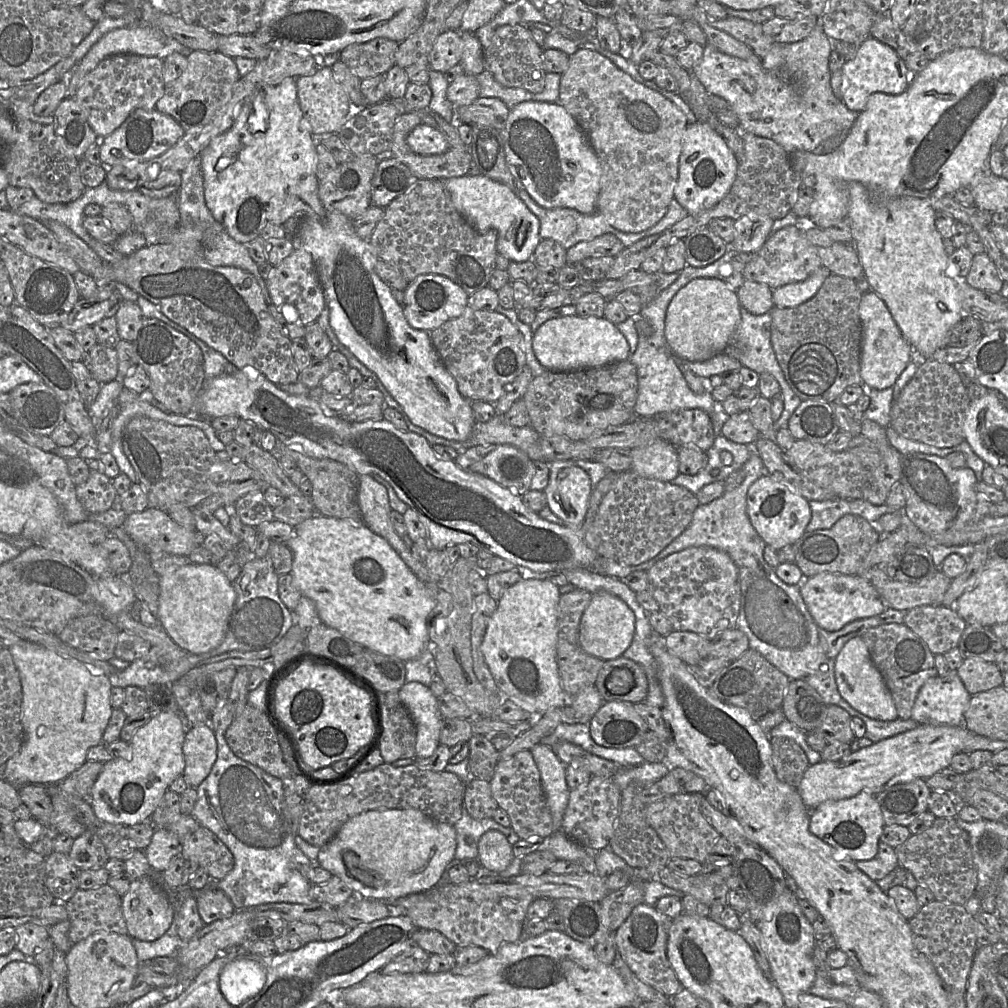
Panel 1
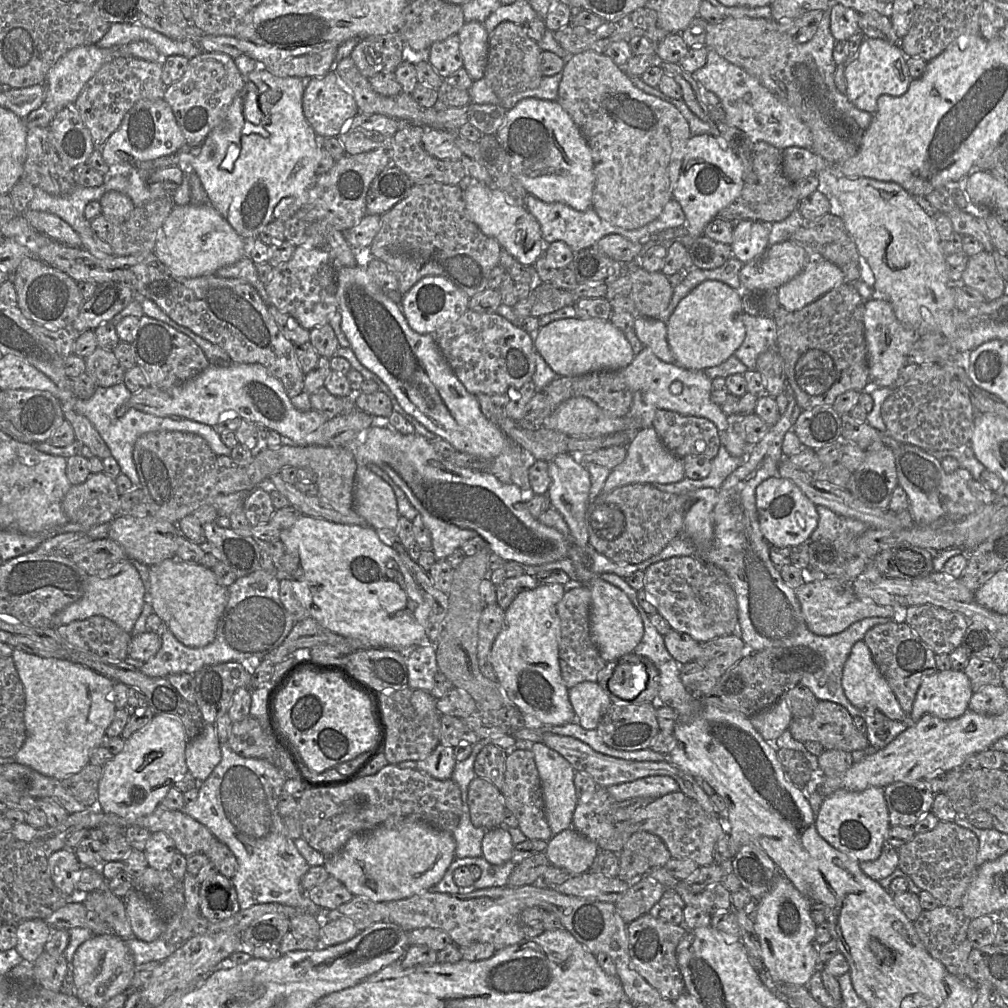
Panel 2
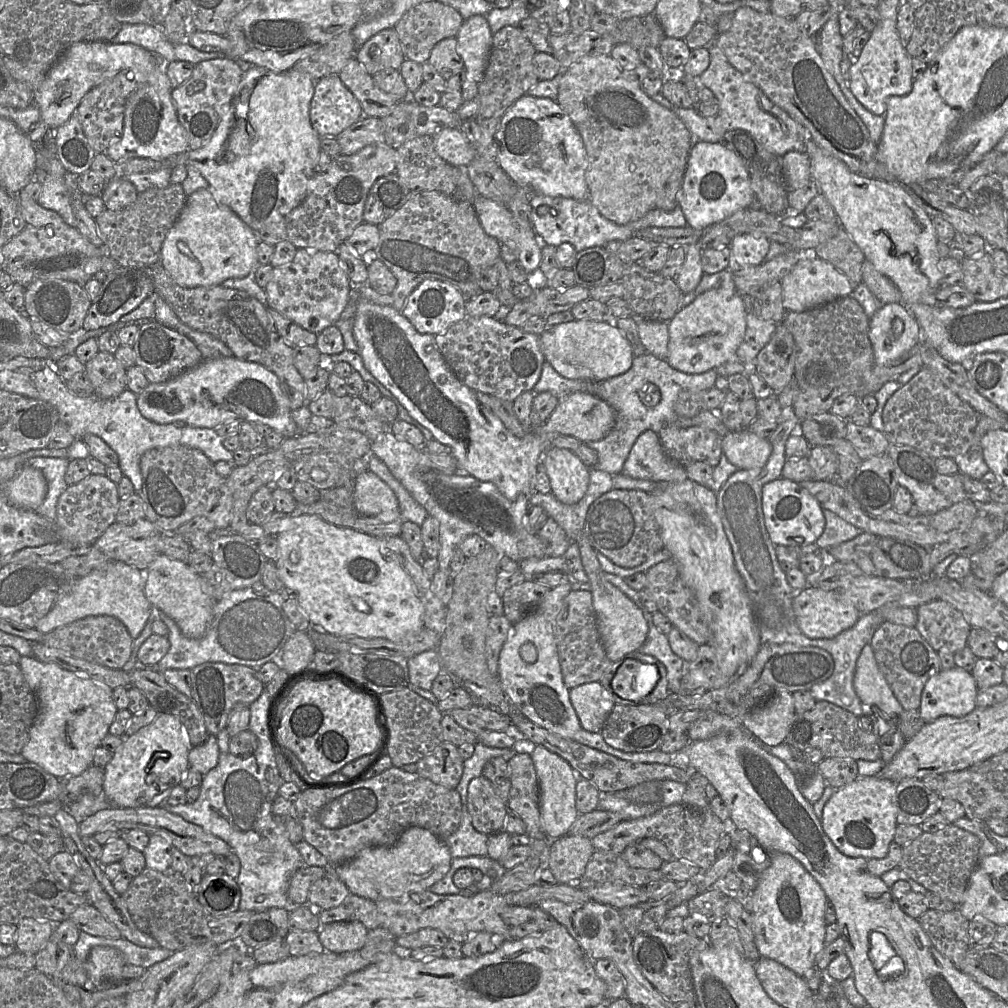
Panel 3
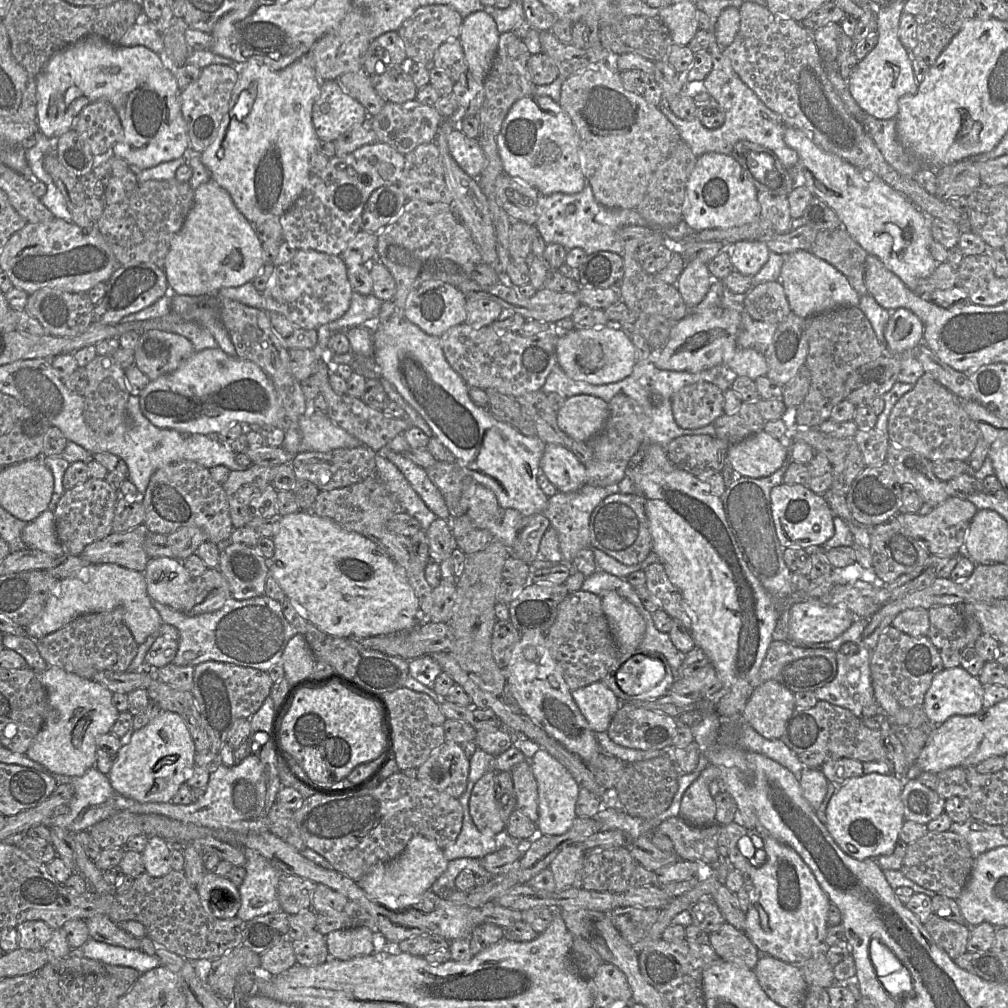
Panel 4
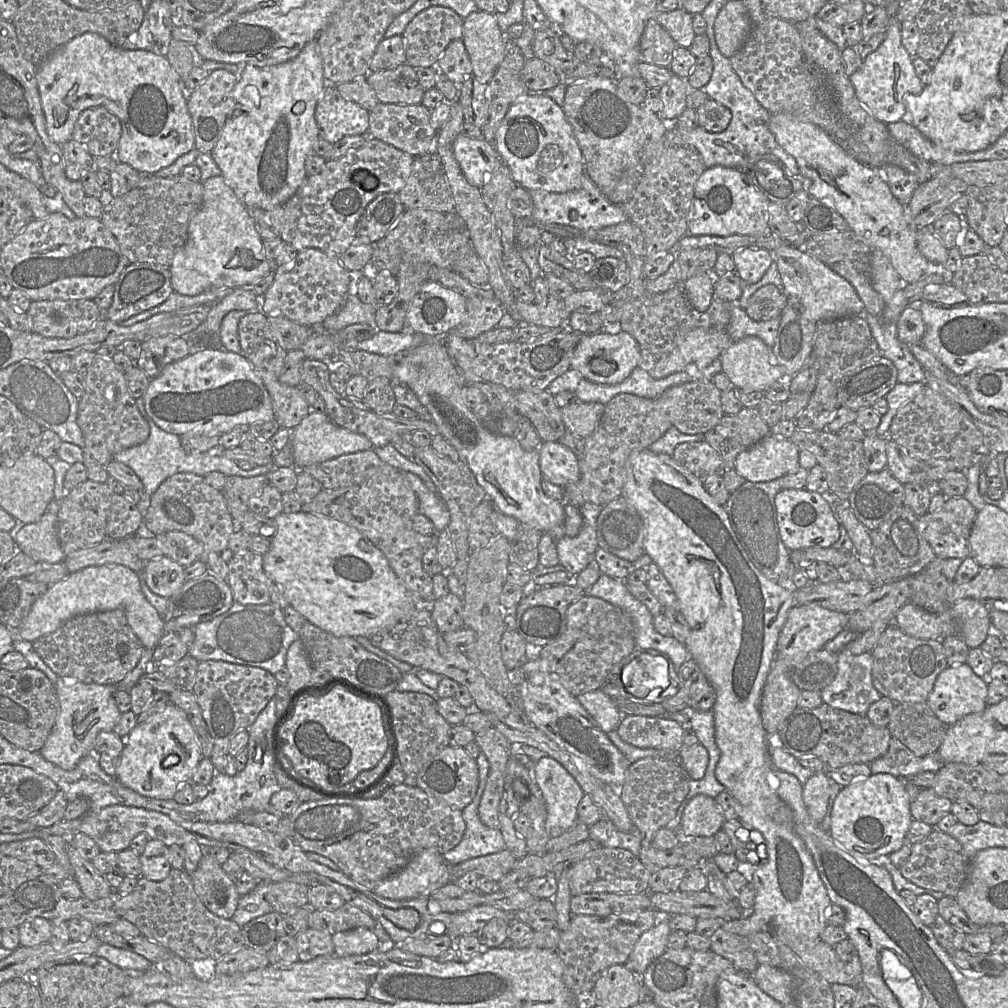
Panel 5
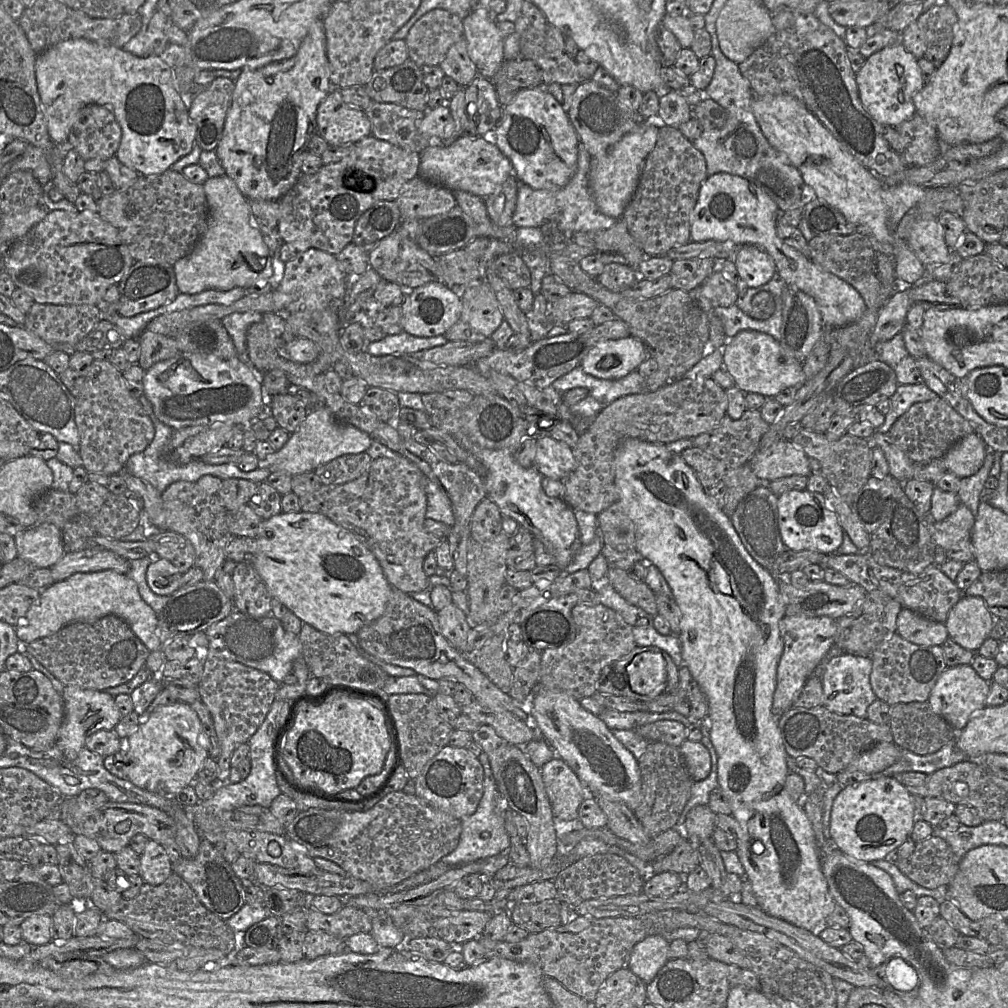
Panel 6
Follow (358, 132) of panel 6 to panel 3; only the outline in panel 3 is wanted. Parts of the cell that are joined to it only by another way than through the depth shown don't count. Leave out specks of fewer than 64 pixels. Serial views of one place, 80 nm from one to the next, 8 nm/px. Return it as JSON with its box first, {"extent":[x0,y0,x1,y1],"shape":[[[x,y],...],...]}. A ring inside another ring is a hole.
{"extent":[309,75,365,137],"shape":[[[330,75],[315,82],[309,117],[320,137],[337,137],[362,116],[365,115],[360,102],[338,75]]]}

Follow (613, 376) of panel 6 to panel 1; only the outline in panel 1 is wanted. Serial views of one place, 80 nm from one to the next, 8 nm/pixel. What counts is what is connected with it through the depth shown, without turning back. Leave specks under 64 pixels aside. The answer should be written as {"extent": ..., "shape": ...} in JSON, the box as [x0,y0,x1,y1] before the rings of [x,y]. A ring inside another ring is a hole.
{"extent":[532,316,629,372],"shape":[[[562,316],[547,320],[533,335],[532,347],[541,365],[549,371],[570,372],[598,368],[628,360],[629,344],[616,325],[604,317]]]}

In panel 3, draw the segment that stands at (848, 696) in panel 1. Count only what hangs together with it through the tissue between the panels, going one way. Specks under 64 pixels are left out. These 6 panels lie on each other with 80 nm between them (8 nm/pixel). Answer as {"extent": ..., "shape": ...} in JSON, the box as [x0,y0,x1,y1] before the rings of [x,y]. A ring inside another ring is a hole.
{"extent":[853,644,904,718],"shape":[[[870,644],[863,647],[858,657],[853,686],[863,704],[877,706],[892,718],[904,711],[881,673]]]}

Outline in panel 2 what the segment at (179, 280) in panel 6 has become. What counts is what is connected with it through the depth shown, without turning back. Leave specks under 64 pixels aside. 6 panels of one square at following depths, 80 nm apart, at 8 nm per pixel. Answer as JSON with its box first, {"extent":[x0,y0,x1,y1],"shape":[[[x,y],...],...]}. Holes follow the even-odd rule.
{"extent":[154,205,249,278],"shape":[[[175,205],[158,229],[154,253],[178,277],[195,278],[215,274],[246,255],[249,240],[242,238],[226,219],[211,205]]]}

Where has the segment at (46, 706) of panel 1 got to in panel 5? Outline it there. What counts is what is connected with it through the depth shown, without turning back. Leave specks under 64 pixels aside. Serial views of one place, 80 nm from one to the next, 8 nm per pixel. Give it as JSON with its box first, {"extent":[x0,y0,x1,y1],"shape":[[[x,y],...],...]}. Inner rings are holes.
{"extent":[39,677,121,770],"shape":[[[58,677],[54,687],[59,700],[59,714],[39,752],[47,761],[64,770],[72,770],[83,756],[93,753],[95,739],[100,732],[114,729],[121,712],[114,699],[115,686]]]}

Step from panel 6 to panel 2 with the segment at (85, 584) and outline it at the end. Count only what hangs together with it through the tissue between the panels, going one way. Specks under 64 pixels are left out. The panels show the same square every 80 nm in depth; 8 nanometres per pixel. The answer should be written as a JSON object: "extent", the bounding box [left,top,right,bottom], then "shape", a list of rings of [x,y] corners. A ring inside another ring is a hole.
{"extent":[52,562,147,633],"shape":[[[129,562],[122,571],[109,578],[89,576],[83,596],[58,612],[52,627],[69,624],[76,620],[84,620],[91,616],[104,616],[117,624],[125,632],[131,633],[147,601],[146,590],[135,566]]]}

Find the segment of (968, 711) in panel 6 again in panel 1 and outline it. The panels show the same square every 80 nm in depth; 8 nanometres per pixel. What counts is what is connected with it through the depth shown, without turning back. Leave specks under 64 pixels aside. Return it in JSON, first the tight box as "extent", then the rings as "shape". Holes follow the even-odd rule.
{"extent":[911,671,971,726],"shape":[[[956,671],[945,677],[929,678],[921,687],[912,708],[911,718],[922,723],[932,723],[947,726],[961,726],[964,722],[964,713],[967,709],[971,694],[965,688]]]}

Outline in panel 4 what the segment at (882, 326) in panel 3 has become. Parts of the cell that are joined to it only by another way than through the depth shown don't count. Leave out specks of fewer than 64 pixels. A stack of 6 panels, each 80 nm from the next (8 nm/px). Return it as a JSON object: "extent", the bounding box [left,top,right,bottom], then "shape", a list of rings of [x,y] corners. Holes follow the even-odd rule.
{"extent":[884,308,923,355],"shape":[[[898,308],[890,313],[884,337],[889,353],[899,355],[902,352],[912,351],[918,343],[921,343],[923,324],[909,309]]]}

